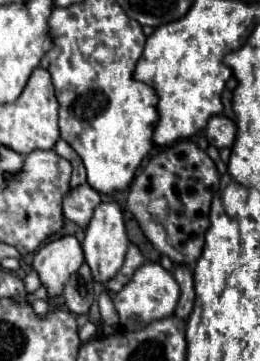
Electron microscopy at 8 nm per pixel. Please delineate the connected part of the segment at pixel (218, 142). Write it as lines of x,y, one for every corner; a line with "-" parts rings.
215,115
215,117
211,117
211,121
207,123
205,133
207,133
207,141
209,141
211,145
215,145
217,149
221,149
221,147
231,147
231,145
233,145
237,129
235,129
235,123
233,123
229,117
225,117
225,115

